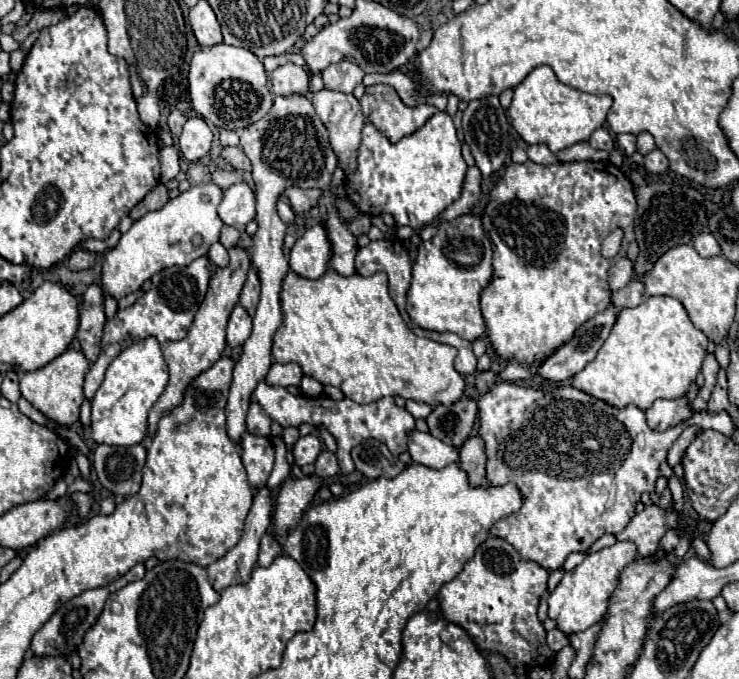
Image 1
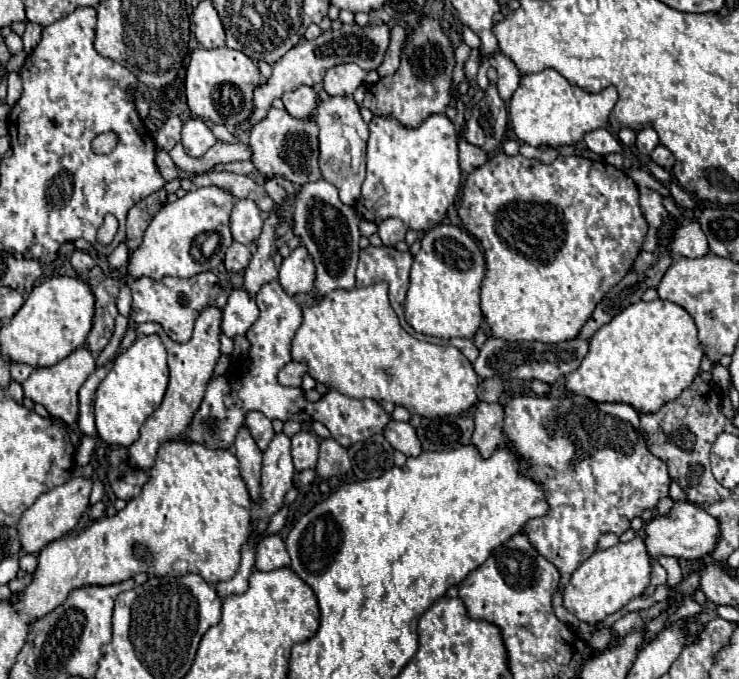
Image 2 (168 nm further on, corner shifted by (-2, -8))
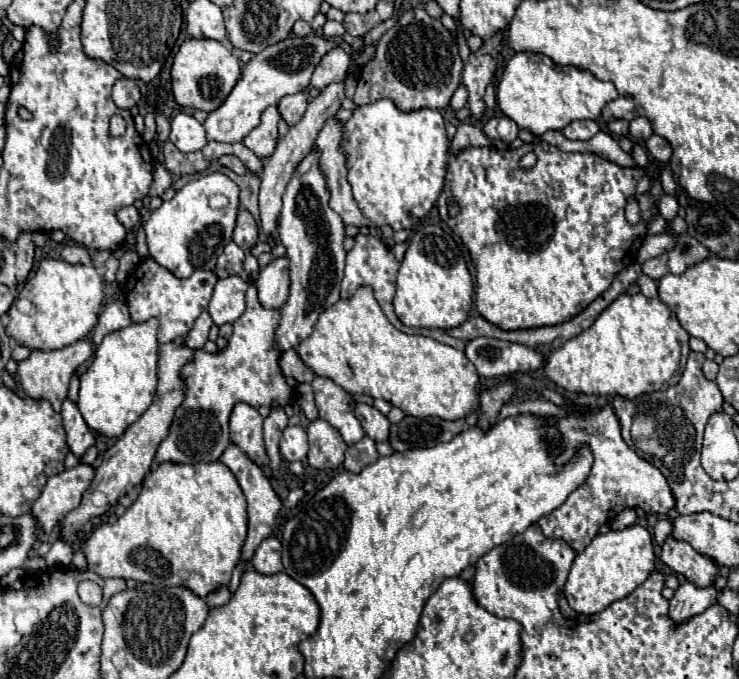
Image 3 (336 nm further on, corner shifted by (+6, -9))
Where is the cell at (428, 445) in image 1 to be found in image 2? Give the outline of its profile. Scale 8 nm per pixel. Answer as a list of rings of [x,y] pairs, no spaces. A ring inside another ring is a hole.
[[[392,420],[384,430],[386,440],[392,444],[394,450],[406,454],[406,456],[420,456],[424,452],[422,444],[418,444],[418,436],[414,428],[408,422],[396,422]]]

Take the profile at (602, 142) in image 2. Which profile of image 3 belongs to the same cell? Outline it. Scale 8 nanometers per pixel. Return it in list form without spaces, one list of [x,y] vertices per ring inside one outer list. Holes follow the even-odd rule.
[[[572,121],[570,125],[566,125],[562,135],[570,141],[588,141],[598,131],[600,131],[600,127],[596,125],[596,121]]]

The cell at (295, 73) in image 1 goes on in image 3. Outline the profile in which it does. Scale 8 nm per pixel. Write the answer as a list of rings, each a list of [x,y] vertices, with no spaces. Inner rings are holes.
[[[294,93],[280,99],[278,111],[280,111],[280,117],[288,123],[288,127],[292,127],[302,119],[306,105],[308,105],[308,97],[304,93]]]

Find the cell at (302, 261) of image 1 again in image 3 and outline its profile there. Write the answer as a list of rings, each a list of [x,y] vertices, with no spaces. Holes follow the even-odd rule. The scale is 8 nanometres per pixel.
[[[286,257],[272,259],[256,279],[258,301],[266,309],[280,309],[290,291],[290,275],[288,275],[288,261]]]

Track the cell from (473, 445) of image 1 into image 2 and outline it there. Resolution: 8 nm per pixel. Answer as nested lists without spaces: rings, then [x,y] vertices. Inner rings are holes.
[[[480,402],[476,408],[476,428],[472,434],[472,444],[478,448],[482,458],[490,458],[502,444],[502,406]]]

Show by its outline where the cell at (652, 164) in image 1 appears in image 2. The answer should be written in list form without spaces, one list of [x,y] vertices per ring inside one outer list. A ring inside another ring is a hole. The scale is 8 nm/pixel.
[[[658,144],[654,148],[654,152],[652,152],[652,162],[656,162],[658,166],[662,166],[664,170],[670,170],[674,166],[674,156],[672,156],[672,152],[666,146]]]

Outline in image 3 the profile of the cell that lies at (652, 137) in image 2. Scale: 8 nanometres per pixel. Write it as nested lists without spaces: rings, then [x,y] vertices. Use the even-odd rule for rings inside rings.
[[[636,117],[630,121],[630,137],[638,143],[644,143],[652,135],[652,125],[646,117]]]

